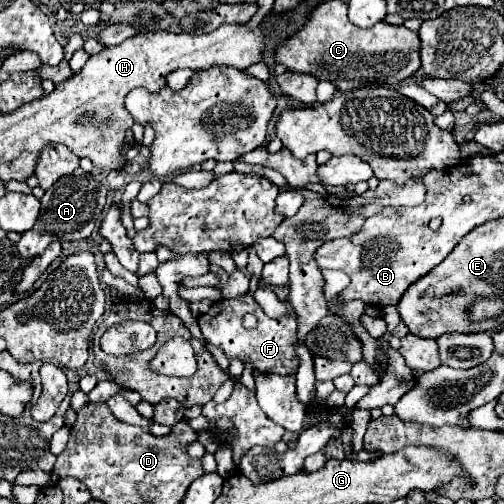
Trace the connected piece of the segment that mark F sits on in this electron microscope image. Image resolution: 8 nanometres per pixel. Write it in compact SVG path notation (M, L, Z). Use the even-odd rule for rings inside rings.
M244 294L242 298L220 300L212 304L210 312L198 317L200 330L208 344L218 346L224 350L226 358L238 358L242 362L252 364L254 370L260 370L262 374L290 374L298 368L298 358L294 354L294 340L298 332L298 320L294 316L282 316L282 318L268 318L258 302ZM246 312L256 314L258 328L246 330L242 326L242 316Z

